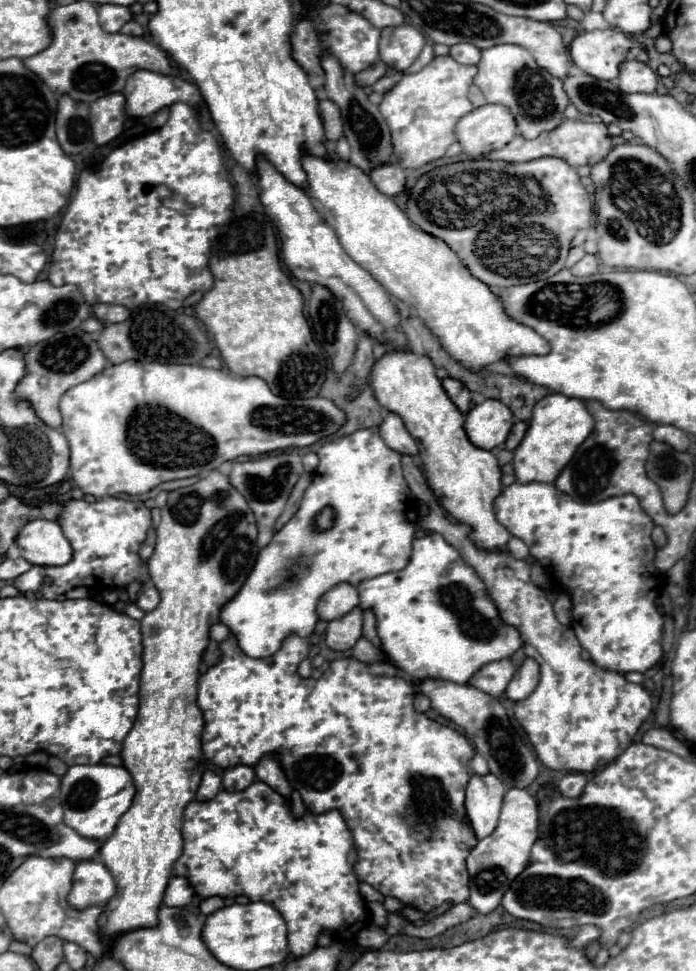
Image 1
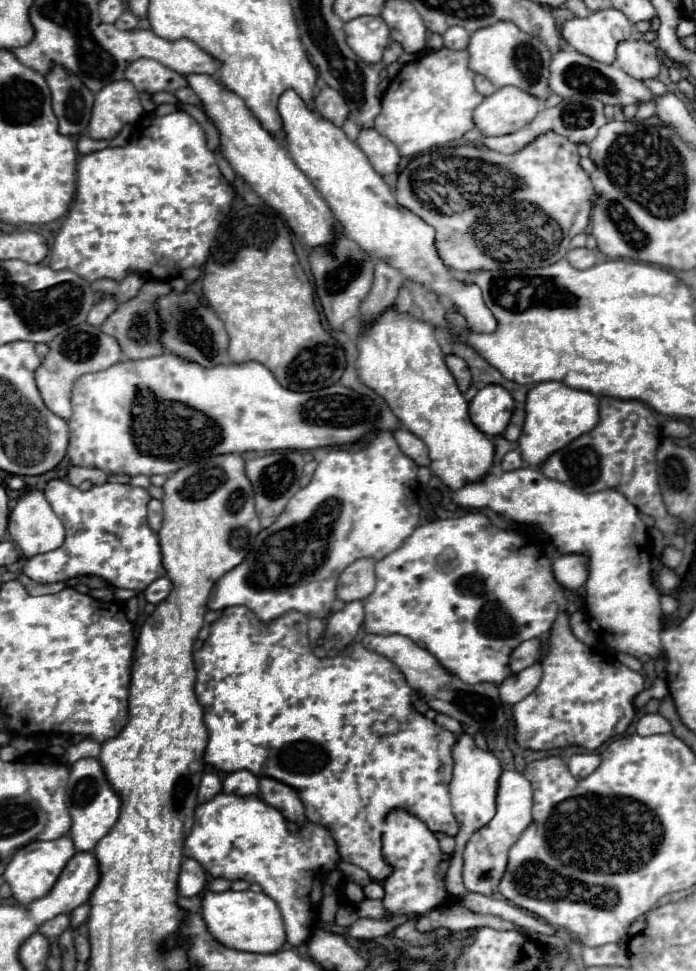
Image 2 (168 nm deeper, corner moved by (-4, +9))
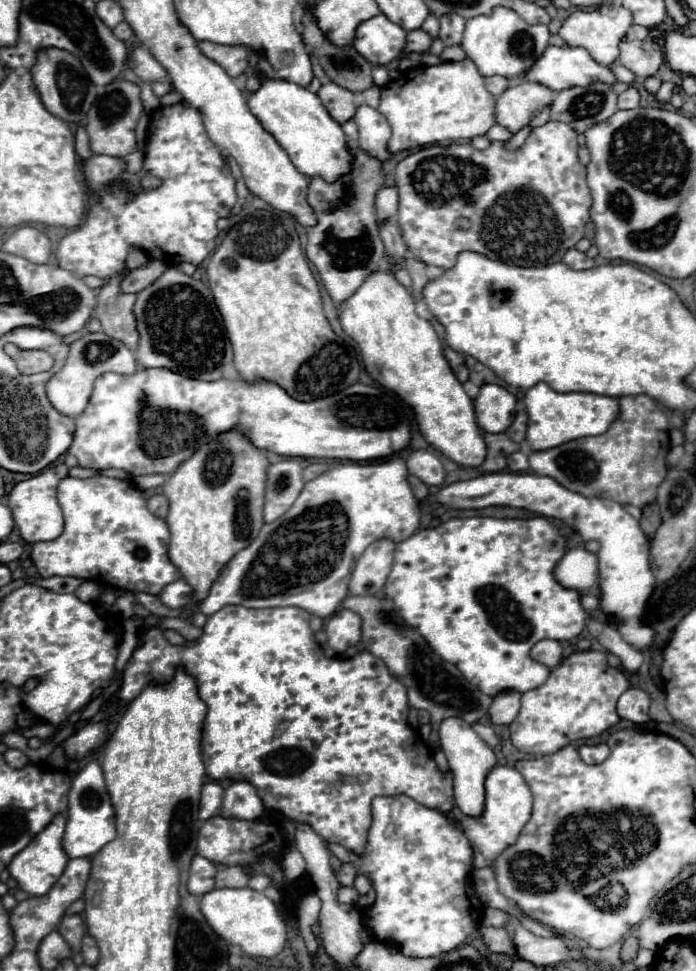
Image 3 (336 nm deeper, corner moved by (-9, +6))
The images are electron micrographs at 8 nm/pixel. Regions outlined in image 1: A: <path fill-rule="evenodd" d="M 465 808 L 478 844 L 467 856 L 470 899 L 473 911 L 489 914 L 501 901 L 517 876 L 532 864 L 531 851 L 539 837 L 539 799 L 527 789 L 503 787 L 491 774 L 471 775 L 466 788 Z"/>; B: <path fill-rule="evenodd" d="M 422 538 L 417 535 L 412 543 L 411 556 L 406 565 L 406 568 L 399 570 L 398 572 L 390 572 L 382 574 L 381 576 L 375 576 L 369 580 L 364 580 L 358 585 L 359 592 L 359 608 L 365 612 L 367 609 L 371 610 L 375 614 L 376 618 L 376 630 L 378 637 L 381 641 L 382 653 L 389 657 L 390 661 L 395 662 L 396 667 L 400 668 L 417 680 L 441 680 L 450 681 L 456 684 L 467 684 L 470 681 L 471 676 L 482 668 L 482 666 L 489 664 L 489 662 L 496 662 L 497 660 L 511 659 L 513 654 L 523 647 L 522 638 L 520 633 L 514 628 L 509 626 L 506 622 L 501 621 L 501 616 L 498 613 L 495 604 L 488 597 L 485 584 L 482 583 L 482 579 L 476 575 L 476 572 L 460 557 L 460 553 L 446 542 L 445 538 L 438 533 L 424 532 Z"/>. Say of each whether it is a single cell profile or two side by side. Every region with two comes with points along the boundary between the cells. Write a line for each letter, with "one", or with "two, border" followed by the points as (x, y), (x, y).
A: two, border (507, 789), (503, 795), (497, 825), (487, 836), (479, 840)
B: one

